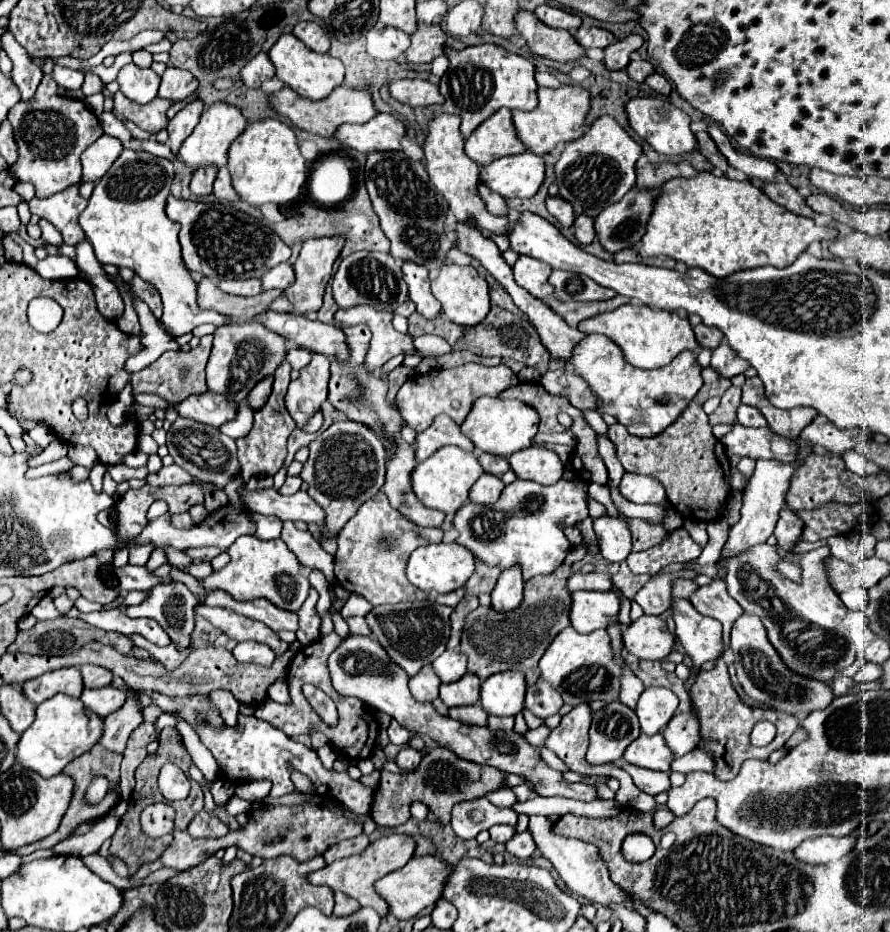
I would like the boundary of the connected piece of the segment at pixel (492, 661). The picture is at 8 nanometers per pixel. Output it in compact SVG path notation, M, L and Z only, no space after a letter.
M561 565L549 575L533 577L529 583L525 583L523 605L511 613L497 613L493 607L477 607L471 611L465 619L459 647L459 651L469 659L467 671L485 681L493 673L517 669L525 673L527 685L533 685L539 679L537 663L549 647L549 641L553 641L553 637L569 625L569 621L563 625L563 613L569 613L569 591L565 589L569 573L571 567Z

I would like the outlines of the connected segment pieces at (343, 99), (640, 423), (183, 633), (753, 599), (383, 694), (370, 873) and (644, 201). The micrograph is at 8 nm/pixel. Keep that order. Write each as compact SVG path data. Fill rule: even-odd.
M345 85L333 89L333 93L329 97L319 99L319 101L297 97L297 93L293 93L293 89L283 87L283 89L279 89L277 93L271 95L271 107L279 115L287 117L297 129L303 129L307 133L315 133L315 135L321 135L321 137L331 137L335 133L335 129L343 123L365 123L373 117L373 113L377 113L375 107L373 107L369 91L349 89Z
M587 335L583 341L579 341L569 363L575 367L575 373L587 381L589 389L597 397L599 413L613 415L627 427L629 433L639 437L653 437L669 427L703 385L701 367L691 351L679 353L665 367L645 371L625 363L621 349L605 335Z
M171 579L169 583L155 585L141 605L127 607L125 613L129 617L155 619L177 647L187 647L191 643L189 633L195 625L195 605L197 597L187 589L187 585Z
M767 543L753 545L753 547L745 549L739 555L723 559L723 563L721 563L723 569L727 571L725 583L727 583L729 595L745 609L745 613L757 615L763 621L763 625L767 629L767 635L769 635L769 641L779 651L779 655L789 665L789 669L793 669L797 673L803 673L805 677L819 677L819 681L831 681L843 667L847 667L847 665L851 665L855 661L855 651L849 651L849 645L851 645L849 633L841 625L841 621L843 621L843 617L847 613L847 607L843 605L839 595L829 585L825 569L823 569L823 559L827 555L829 555L829 547L827 545L823 545L819 549L813 549L809 553L789 551L787 553L787 561L801 567L801 581L799 583L783 577L777 571L777 565L783 561L783 557L779 555L777 547L771 547Z
M347 635L341 645L329 655L329 673L331 673L331 681L333 687L339 695L349 695L349 697L357 697L363 703L375 707L377 711L383 711L387 715L391 715L393 719L399 721L399 725L407 727L411 733L421 733L421 735L429 735L433 741L437 741L439 745L451 747L459 757L465 757L469 761L477 761L481 765L493 765L505 773L519 773L527 777L527 783L531 783L533 791L537 795L559 795L559 797L569 797L569 799L579 799L579 801L595 801L597 797L597 789L593 785L585 785L585 783L567 783L563 781L561 773L547 767L539 755L539 751L535 747L531 747L523 735L509 731L489 731L487 727L469 727L469 725L461 725L459 721L453 721L451 717L441 717L433 705L421 705L417 701L413 701L409 689L407 689L407 673L395 665L387 651L373 641L371 637L363 637L363 635Z
M387 835L387 837L381 837L379 841L371 843L363 853L359 855L353 855L353 857L347 857L347 859L341 859L341 861L335 861L331 865L325 865L323 869L319 871L313 871L307 875L307 881L311 885L327 885L331 887L333 891L341 891L345 893L347 897L351 899L357 899L363 907L373 907L379 915L385 915L387 913L387 905L381 897L377 897L375 889L373 889L373 883L377 879L381 879L383 875L391 873L391 871L397 871L401 869L411 857L413 857L413 849L415 849L415 841L407 835Z
M633 187L619 203L603 209L603 213L595 219L599 243L607 251L613 249L609 253L633 247L633 243L637 243L645 233L643 225L649 219L655 197L657 191L641 191Z

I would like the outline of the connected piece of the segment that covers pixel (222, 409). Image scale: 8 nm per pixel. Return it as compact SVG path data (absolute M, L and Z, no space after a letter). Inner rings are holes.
M211 391L201 395L191 395L177 405L179 417L189 417L193 421L219 427L225 421L233 419L237 405L233 401L225 401L225 397L215 395Z

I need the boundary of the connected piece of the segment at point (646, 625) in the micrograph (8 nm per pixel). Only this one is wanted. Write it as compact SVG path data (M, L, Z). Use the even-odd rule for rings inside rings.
M643 615L633 621L621 635L625 649L639 657L659 657L663 659L675 645L673 637L667 631L667 623L661 617Z

